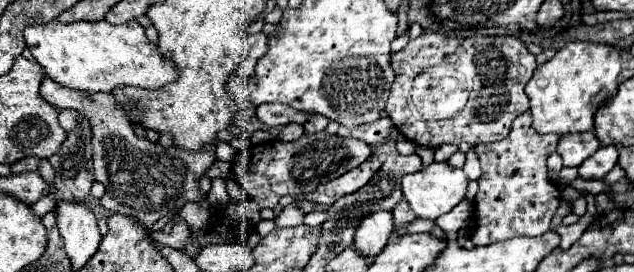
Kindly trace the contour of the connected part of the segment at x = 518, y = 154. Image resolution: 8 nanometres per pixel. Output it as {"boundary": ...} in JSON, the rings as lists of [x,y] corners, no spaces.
{"boundary":[[[525,111],[513,121],[509,135],[497,143],[481,143],[475,153],[481,161],[479,191],[475,195],[475,219],[471,241],[475,245],[491,245],[515,235],[537,237],[549,231],[561,195],[559,187],[547,175],[547,157],[557,149],[559,137],[539,135],[531,127],[531,113]]]}

